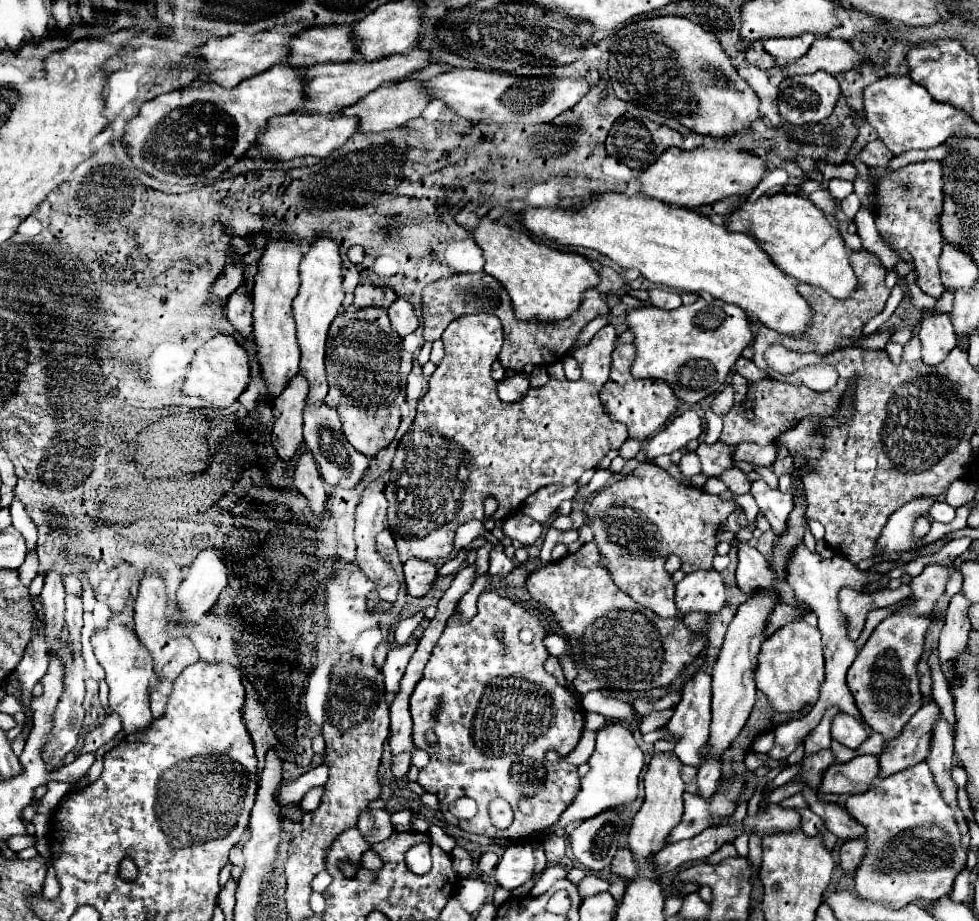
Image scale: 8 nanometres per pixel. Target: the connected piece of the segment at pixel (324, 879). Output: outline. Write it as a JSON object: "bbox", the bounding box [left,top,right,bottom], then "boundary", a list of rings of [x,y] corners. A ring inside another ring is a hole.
{"bbox":[312,871,332,893],"boundary":[[[327,871],[320,872],[312,881],[313,891],[323,893],[332,883],[332,876]]]}

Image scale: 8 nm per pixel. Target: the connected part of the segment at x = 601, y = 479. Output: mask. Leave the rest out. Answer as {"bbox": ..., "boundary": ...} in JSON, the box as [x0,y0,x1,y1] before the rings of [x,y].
{"bbox":[581,469,622,502],"boundary":[[[610,469],[596,470],[590,482],[586,485],[586,490],[581,501],[584,502],[591,493],[598,491],[605,485],[612,485],[622,479],[621,474],[613,474]]]}

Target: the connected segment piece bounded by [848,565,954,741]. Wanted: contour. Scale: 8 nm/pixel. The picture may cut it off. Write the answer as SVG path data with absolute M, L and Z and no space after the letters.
M928 565L924 567L924 571L914 577L910 581L912 585L912 595L916 597L914 603L902 607L900 611L896 611L894 615L890 615L888 619L884 619L874 633L870 635L870 639L866 641L864 649L858 653L856 661L852 663L852 667L848 669L848 687L856 699L856 705L860 707L860 713L864 717L864 721L884 737L884 741L892 741L894 737L898 737L904 729L904 725L912 719L912 715L922 707L922 695L920 695L920 687L918 687L918 661L924 653L924 635L926 629L930 625L930 619L926 617L938 603L938 599L944 595L944 587L952 575L954 567L940 567L940 565Z

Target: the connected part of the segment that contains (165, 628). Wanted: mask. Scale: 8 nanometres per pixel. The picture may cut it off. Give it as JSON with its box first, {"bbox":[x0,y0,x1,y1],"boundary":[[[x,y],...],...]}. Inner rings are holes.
{"bbox":[134,573,198,719],"boundary":[[[148,573],[138,589],[138,597],[136,597],[136,605],[134,605],[134,621],[136,621],[136,637],[140,639],[140,643],[150,651],[152,659],[154,659],[154,677],[152,685],[150,685],[150,709],[154,719],[164,715],[170,691],[172,691],[172,683],[174,679],[192,663],[198,661],[198,651],[192,645],[192,641],[184,635],[180,635],[180,625],[174,625],[172,621],[166,621],[166,611],[168,611],[168,597],[164,593],[164,581],[162,577],[158,577],[156,573]]]}

